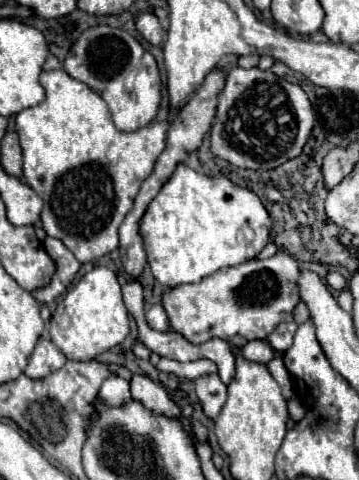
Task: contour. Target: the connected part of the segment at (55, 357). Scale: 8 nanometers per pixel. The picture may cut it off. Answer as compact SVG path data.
M39 338L33 356L29 358L29 364L25 368L25 376L37 380L37 378L45 378L49 374L53 374L53 370L59 370L61 366L65 366L67 358L53 346L51 340L47 338Z

